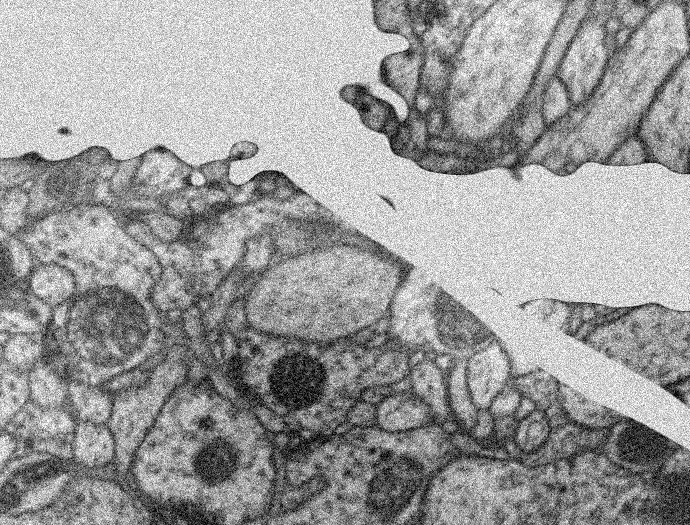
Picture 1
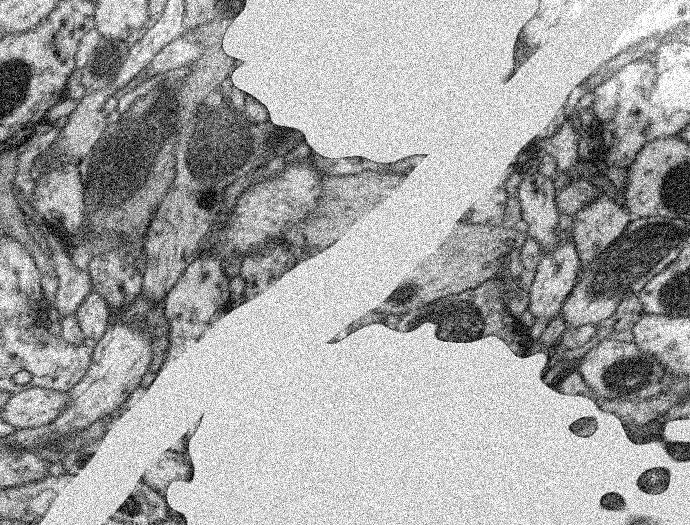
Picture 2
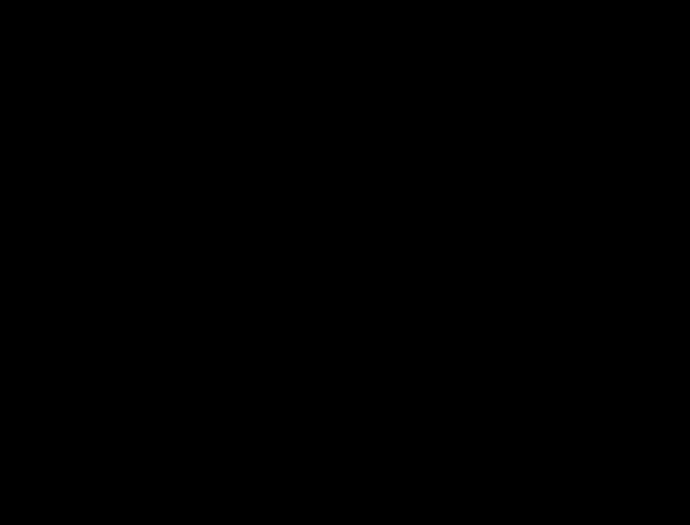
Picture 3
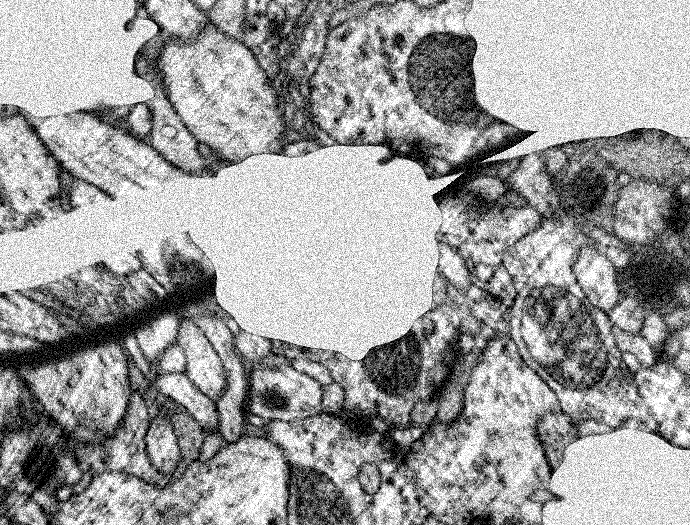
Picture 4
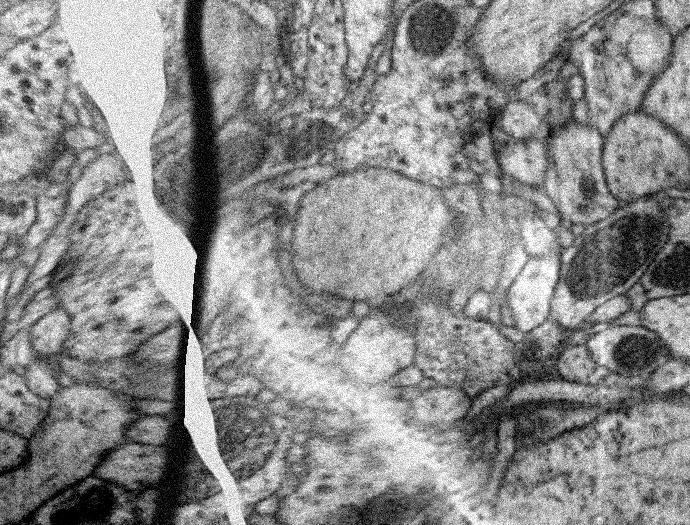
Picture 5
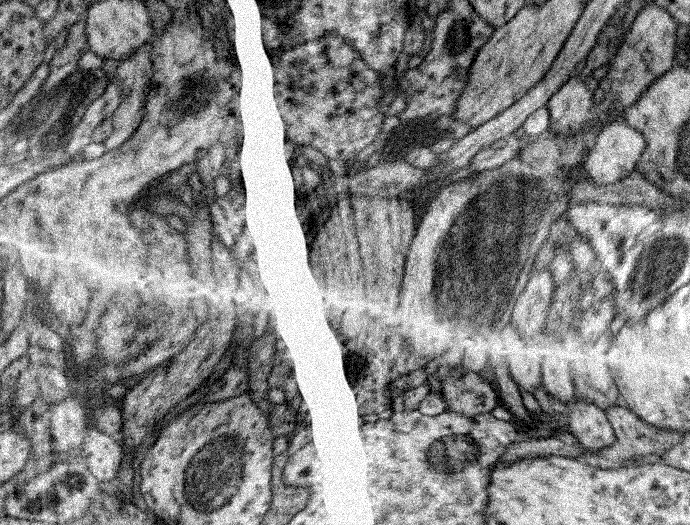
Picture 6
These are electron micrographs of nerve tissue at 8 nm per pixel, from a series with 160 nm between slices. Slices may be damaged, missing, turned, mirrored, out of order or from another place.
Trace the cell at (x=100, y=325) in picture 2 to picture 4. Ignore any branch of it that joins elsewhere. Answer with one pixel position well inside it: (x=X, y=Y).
(x=594, y=276)

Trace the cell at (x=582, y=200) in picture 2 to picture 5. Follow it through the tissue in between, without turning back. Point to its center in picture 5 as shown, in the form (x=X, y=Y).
(x=525, y=161)

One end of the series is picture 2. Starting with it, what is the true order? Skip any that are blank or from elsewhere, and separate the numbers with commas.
2, 5, 6, 1, 4

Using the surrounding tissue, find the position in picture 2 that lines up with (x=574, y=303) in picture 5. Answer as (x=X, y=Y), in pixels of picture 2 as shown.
(x=575, y=319)

